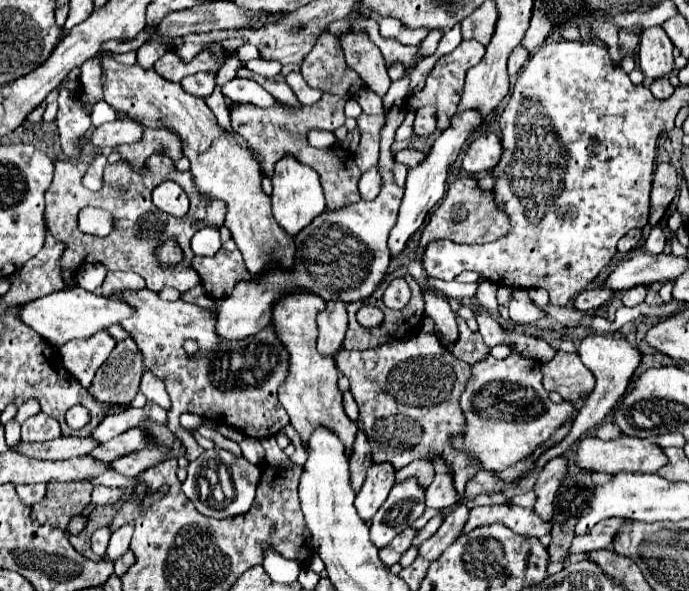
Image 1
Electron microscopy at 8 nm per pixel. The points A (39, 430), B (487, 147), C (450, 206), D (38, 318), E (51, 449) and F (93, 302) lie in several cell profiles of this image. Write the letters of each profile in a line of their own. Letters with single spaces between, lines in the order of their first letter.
A
B
C
D F
E

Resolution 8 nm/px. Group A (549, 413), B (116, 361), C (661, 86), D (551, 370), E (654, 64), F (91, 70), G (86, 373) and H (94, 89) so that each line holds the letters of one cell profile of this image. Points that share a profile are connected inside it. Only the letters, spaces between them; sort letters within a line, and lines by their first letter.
A
B
C
D
E
F H
G

